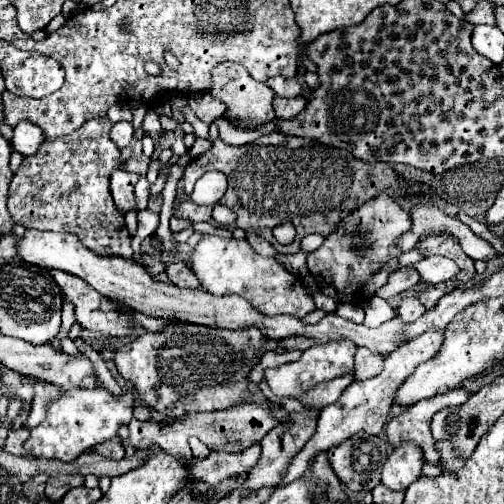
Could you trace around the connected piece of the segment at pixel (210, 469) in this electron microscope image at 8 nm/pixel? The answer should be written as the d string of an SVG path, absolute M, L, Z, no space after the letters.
M255 443L241 453L225 453L225 451L211 451L205 459L191 459L191 475L201 479L209 485L223 481L225 477L237 473L247 475L261 457L261 445Z

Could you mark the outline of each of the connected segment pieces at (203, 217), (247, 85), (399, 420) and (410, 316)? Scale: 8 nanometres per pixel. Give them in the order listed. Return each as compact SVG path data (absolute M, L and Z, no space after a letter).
M185 201L177 207L177 215L179 217L187 217L187 211L189 209L189 221L195 223L195 221L207 221L207 223L213 223L213 217L211 217L211 205L207 207L201 207L201 205L195 205L193 201Z
M219 63L211 73L211 95L213 95L213 99L225 103L225 107L227 107L225 109L225 119L237 129L243 129L243 131L257 129L259 125L267 123L275 117L275 111L271 107L271 101L275 97L273 89L267 87L265 83L255 81L247 73L247 69L243 69L243 65Z
M453 389L453 393L445 393L445 397L431 397L429 401L419 401L411 405L401 415L393 417L385 425L387 441L396 448L402 443L419 445L425 451L425 457L431 465L437 465L437 453L433 449L433 435L431 435L431 417L441 411L443 407L451 407L453 403L465 403L471 391L467 389Z
M405 297L405 299L399 303L399 317L401 317L403 321L415 321L415 319L419 319L425 311L427 311L425 305L421 305L417 297Z

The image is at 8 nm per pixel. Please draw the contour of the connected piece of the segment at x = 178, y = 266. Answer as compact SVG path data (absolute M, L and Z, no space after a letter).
M183 261L169 263L167 269L165 269L165 273L171 279L171 283L175 283L177 287L183 287L183 289L197 289L199 287L197 277L193 275L193 271Z

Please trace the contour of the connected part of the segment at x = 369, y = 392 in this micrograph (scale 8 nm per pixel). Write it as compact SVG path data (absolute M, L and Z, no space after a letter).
M429 329L429 331L421 333L421 335L417 335L415 339L409 339L405 345L401 345L401 347L395 349L393 353L385 355L385 359L383 359L383 371L381 371L377 377L367 379L367 381L353 381L353 383L341 393L341 397L339 397L335 403L323 407L323 409L319 411L319 421L317 421L317 431L315 431L315 435L313 435L313 437L305 443L305 447L293 457L293 461L289 463L289 467L287 467L287 471L285 471L285 475L281 477L281 481L279 481L277 487L289 485L289 483L295 481L297 477L301 477L301 475L309 469L311 461L313 461L319 453L325 453L325 451L329 451L331 447L341 445L347 437L351 437L351 435L355 435L355 433L359 433L359 431L369 433L369 435L379 435L381 429L383 429L383 425L387 423L389 409L391 409L391 405L389 405L389 393L393 393L393 389L399 385L399 381L405 379L405 377L409 377L409 373L413 373L413 369L415 369L421 361L427 361L429 357L437 355L437 351L441 349L443 339L445 339L445 329L443 329L443 331L439 331L439 329Z

